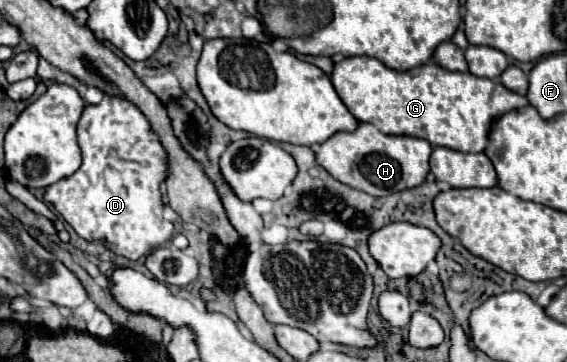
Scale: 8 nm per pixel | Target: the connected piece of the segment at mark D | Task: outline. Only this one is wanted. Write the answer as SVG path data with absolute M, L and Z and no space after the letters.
M105 96L101 104L97 104L97 106L87 106L87 108L83 110L83 116L81 116L79 126L77 126L77 138L79 138L79 146L81 146L81 152L83 152L83 164L81 164L81 168L79 168L73 176L63 178L63 180L51 184L51 186L45 190L45 202L47 202L49 206L53 206L53 210L55 210L81 238L85 238L85 240L89 240L89 242L101 242L101 244L105 244L105 248L109 248L109 250L111 250L113 254L117 254L117 256L125 256L125 258L129 258L129 260L139 260L141 256L147 256L147 254L151 254L155 248L163 246L163 244L173 236L173 230L175 230L175 226L173 226L169 220L163 218L163 208L165 208L165 206L163 206L163 202L161 202L161 188L159 188L159 184L163 182L163 176L167 174L167 164L163 164L165 152L163 152L163 146L159 144L159 140L155 140L155 136L151 136L151 128L147 128L147 120L143 120L143 114L139 112L139 108L135 108L133 104L127 104L127 100L119 100L117 96Z

